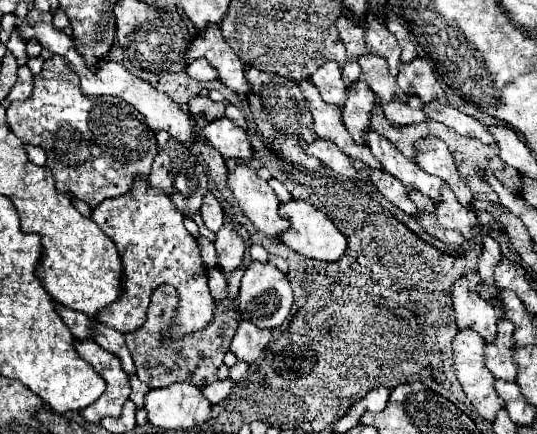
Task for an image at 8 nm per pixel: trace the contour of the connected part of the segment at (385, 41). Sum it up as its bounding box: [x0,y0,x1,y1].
[365,23,399,77]

